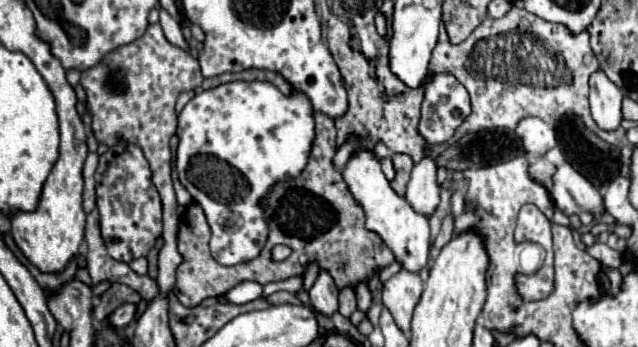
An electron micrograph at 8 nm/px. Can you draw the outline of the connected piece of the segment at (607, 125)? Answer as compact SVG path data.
M597 71L591 75L591 115L599 129L603 131L615 131L621 125L621 91L607 79L603 71Z

